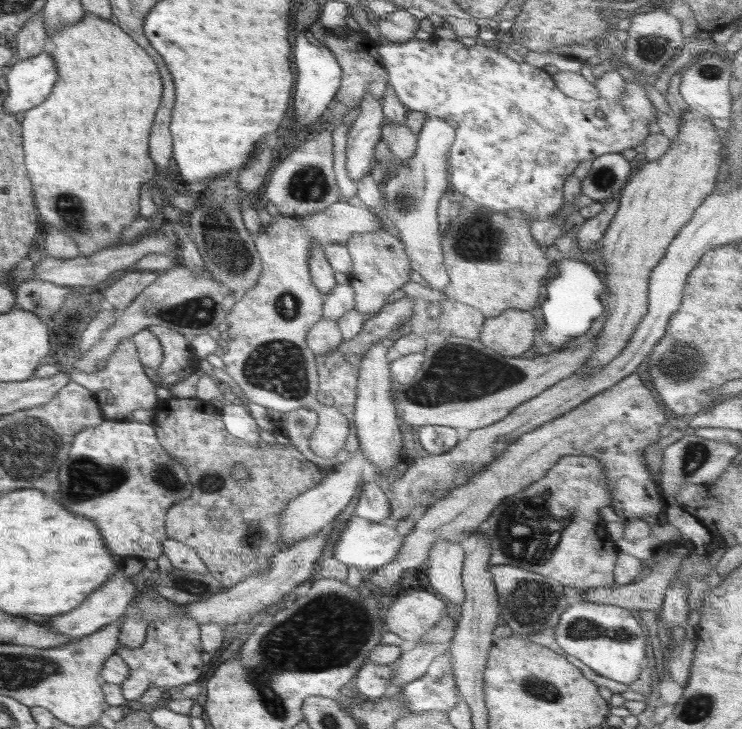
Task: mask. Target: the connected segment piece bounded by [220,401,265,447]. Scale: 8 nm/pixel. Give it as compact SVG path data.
M245 402L226 403L220 410L226 430L234 436L249 442L257 447L262 444L262 437L265 437L257 422L249 413Z

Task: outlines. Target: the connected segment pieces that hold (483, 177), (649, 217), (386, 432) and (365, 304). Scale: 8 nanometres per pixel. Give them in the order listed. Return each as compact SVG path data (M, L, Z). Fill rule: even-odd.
M433 36L432 38L421 41L414 38L403 43L382 43L378 46L378 53L381 56L381 63L384 65L388 75L388 85L395 90L398 98L412 111L422 111L430 117L438 117L446 120L454 120L458 123L455 139L450 147L448 154L448 171L450 174L449 184L451 192L456 195L464 196L472 202L499 213L512 212L518 210L520 214L526 216L527 221L548 220L556 217L558 211L564 206L563 186L569 174L578 166L582 160L594 160L596 157L608 153L621 153L628 148L642 145L645 138L651 134L647 129L647 124L656 122L658 111L648 99L645 90L636 83L625 81L625 96L619 102L608 102L605 98L598 97L590 102L580 101L566 96L556 85L552 78L552 70L540 68L528 63L517 63L506 56L504 50L492 50L486 45L477 44L466 47L457 39L441 39Z
M693 110L681 116L679 125L680 130L670 141L668 150L656 160L644 164L617 196L618 211L601 239L602 260L606 266L606 282L603 283L610 290L606 312L610 316L596 337L591 357L574 376L587 377L597 373L628 346L638 323L648 312L652 270L666 255L668 245L693 218L694 212L715 191L721 164L722 132L711 123L711 119Z
M384 338L374 344L362 357L357 380L357 397L355 400L354 422L360 441L359 448L376 470L388 470L392 466L402 466L398 457L402 448L402 434L400 434L400 418L396 412L393 394L394 380L390 376L389 363L392 358L390 348L395 344L394 338Z
M366 232L350 236L345 244L353 262L350 273L351 287L355 292L355 309L359 313L377 313L387 298L410 282L410 262L401 241L388 232Z

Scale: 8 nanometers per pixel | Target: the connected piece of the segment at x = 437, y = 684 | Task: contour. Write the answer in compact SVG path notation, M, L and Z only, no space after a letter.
M452 670L438 680L428 674L401 688L398 702L412 712L442 711L448 713L456 707L455 675Z

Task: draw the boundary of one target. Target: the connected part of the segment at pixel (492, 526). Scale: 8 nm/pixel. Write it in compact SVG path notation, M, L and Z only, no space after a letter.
M587 454L562 457L548 469L545 478L530 484L519 493L504 498L477 528L489 540L491 554L489 566L518 566L518 568L553 578L562 585L578 588L580 592L594 587L615 586L614 569L619 543L610 538L599 515L601 508L611 504L608 489L604 469L598 459Z

